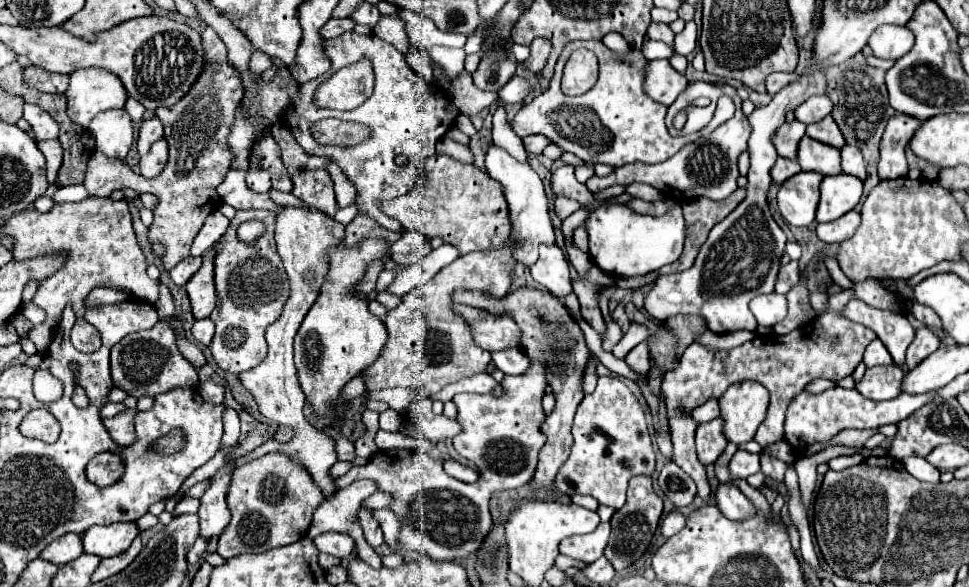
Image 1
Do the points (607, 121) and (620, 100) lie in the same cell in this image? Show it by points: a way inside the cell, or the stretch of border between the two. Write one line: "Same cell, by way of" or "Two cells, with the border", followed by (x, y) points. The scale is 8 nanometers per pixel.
Same cell, by way of (612, 111)

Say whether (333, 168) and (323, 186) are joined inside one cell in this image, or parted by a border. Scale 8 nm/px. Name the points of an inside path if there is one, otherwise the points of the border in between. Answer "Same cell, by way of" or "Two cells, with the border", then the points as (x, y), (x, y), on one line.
Two cells, with the border (326, 169), (329, 172), (329, 175), (331, 175), (334, 183), (334, 192), (336, 195), (338, 208)

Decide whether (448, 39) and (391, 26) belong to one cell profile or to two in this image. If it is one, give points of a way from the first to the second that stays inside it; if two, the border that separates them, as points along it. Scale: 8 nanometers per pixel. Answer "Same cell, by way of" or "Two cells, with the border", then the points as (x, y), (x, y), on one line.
Two cells, with the border (400, 16), (402, 20), (406, 21), (407, 33), (410, 37), (411, 47)

